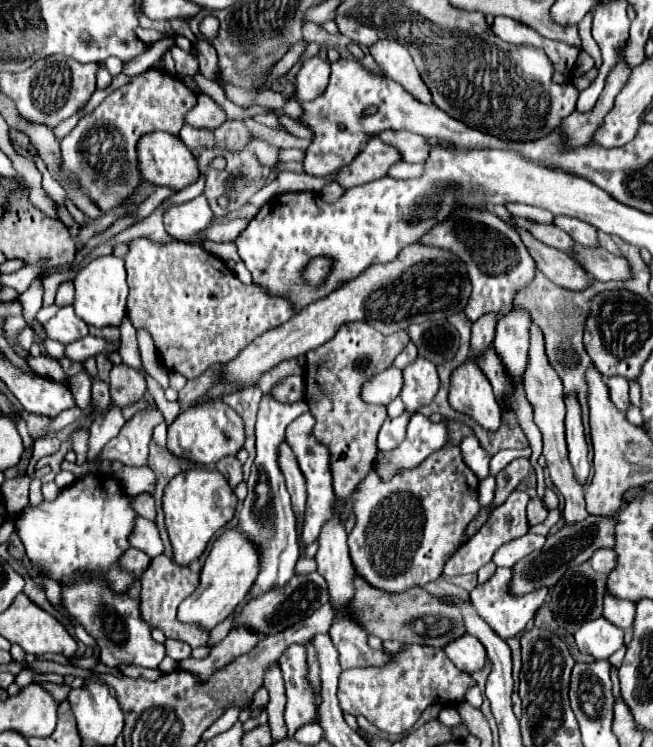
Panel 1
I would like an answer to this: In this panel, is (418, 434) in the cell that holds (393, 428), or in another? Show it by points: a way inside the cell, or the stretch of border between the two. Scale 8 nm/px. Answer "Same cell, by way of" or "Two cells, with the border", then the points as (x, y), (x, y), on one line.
Two cells, with the border (378, 450), (393, 450), (395, 449), (395, 447), (398, 447), (406, 437), (406, 428), (409, 425), (411, 425), (411, 417)

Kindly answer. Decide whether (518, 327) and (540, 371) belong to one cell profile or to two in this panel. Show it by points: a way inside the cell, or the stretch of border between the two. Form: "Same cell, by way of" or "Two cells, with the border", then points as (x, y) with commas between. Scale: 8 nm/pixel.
Two cells, with the border (521, 378), (524, 376), (526, 364), (528, 363), (528, 350), (530, 343), (529, 329), (530, 324), (532, 322)

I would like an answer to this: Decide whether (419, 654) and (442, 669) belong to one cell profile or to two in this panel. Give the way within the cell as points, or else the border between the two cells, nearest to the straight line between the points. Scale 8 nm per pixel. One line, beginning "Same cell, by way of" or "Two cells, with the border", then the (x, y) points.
Same cell, by way of (432, 665)

